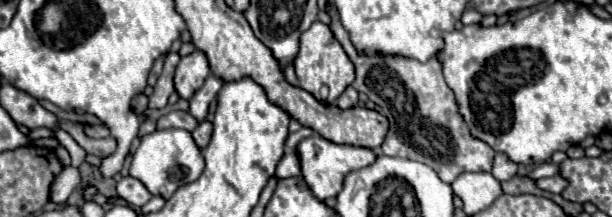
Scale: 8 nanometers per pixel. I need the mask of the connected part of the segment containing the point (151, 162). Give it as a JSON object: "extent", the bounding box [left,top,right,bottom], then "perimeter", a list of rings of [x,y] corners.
{"extent":[128,130,204,200],"perimeter":[[[156,130],[152,134],[142,136],[138,150],[132,156],[132,164],[128,168],[130,176],[136,176],[152,196],[162,196],[168,200],[180,186],[196,182],[204,170],[204,158],[200,148],[196,146],[192,134],[188,130]]]}

